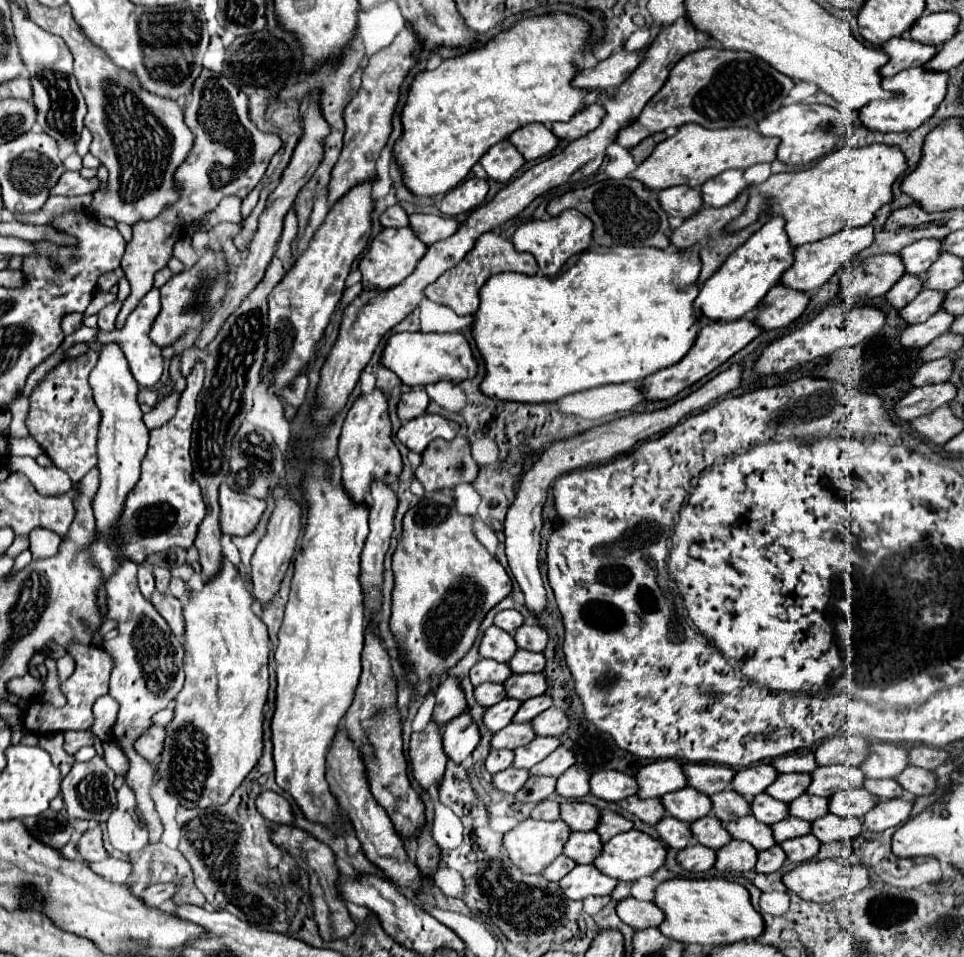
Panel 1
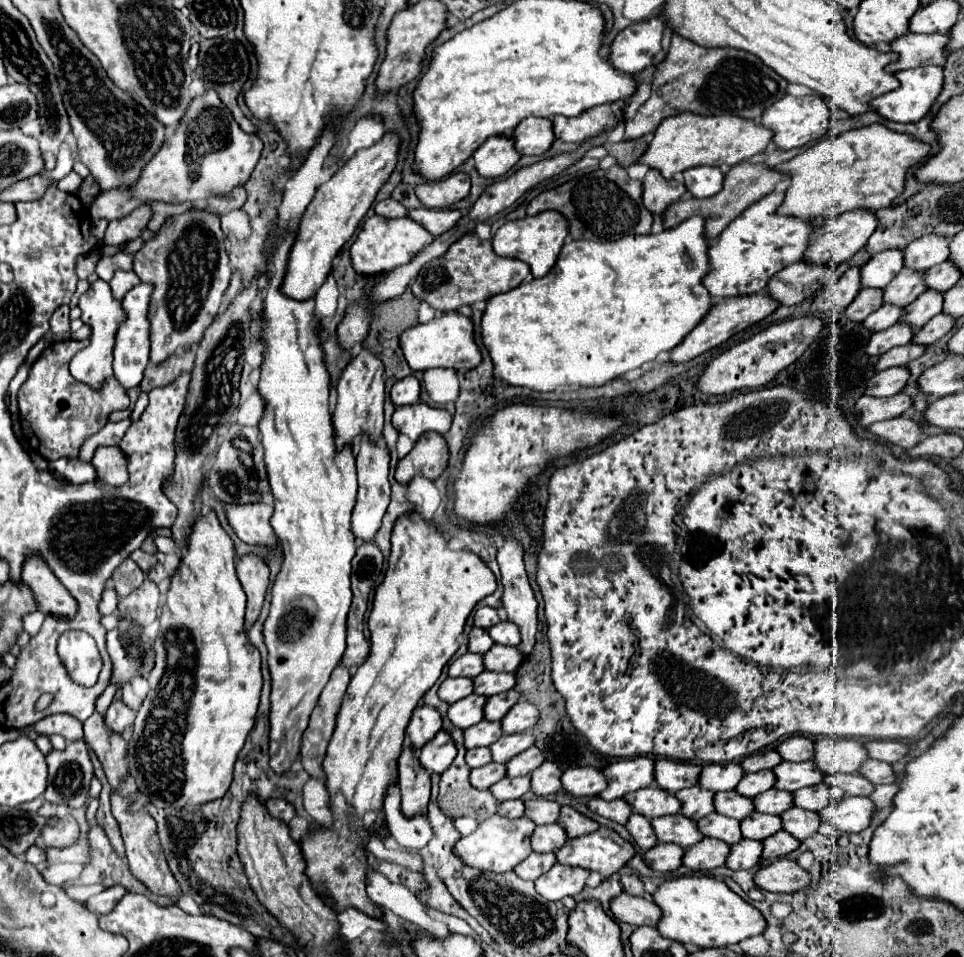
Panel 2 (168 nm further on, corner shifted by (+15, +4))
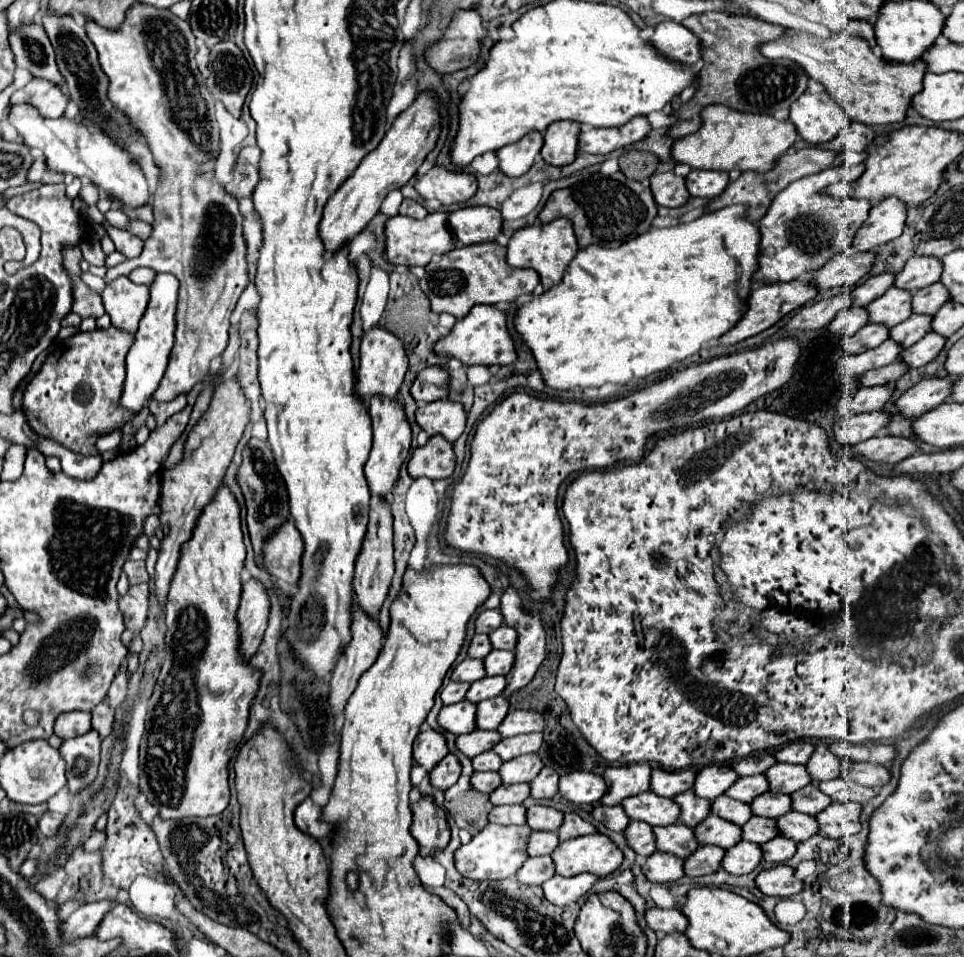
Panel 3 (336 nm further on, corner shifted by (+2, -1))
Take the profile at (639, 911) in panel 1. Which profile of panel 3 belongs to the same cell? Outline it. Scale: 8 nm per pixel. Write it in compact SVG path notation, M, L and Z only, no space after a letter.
M651 907L645 913L647 925L657 931L657 933L675 933L675 931L685 931L689 921L687 917L679 911L679 909L659 909L659 907Z

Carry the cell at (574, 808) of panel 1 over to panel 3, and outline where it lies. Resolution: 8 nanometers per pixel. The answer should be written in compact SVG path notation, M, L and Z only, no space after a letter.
M533 805L527 809L527 825L535 831L557 831L561 827L563 813L553 807Z

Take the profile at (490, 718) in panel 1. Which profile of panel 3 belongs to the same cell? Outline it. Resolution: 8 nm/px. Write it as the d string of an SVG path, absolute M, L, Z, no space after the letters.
M469 701L445 705L437 715L437 723L455 735L471 733L475 729L475 705Z

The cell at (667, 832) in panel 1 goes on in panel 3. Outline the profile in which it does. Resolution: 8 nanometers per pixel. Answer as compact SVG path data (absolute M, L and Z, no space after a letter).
M631 821L627 825L627 829L623 831L627 845L643 857L649 857L651 853L655 853L655 841L653 841L653 833L651 833L651 825L645 825L643 821Z

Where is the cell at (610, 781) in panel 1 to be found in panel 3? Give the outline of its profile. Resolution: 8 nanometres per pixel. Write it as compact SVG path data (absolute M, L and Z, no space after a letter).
M573 771L559 779L559 795L575 805L589 805L599 801L607 791L601 775L589 771Z

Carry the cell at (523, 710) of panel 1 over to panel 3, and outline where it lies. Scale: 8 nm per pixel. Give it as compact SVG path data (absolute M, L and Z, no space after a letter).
M493 697L489 701L477 703L477 729L497 729L509 711L509 701L505 697Z

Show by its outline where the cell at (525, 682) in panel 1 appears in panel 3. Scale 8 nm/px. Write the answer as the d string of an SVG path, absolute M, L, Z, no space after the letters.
M483 677L481 681L473 681L471 683L469 693L465 695L465 699L471 701L471 703L479 703L483 699L497 697L497 695L503 693L505 685L507 685L505 677Z

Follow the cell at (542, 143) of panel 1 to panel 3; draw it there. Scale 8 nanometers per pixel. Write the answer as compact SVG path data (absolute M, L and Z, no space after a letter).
M555 121L545 131L545 145L541 149L541 157L549 165L569 165L577 157L577 141L581 133L581 123L577 121Z

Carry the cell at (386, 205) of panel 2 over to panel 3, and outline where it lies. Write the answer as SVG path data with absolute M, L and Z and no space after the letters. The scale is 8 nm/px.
M405 199L405 201L401 203L401 207L399 207L399 213L401 213L401 215L407 215L407 217L413 217L413 219L423 219L423 217L427 217L427 209L425 209L421 203L413 201L413 199Z

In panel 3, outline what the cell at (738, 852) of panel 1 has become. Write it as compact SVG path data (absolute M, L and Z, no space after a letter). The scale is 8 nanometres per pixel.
M699 845L695 853L691 853L685 863L683 863L683 871L689 877L699 877L699 875L709 875L715 873L721 867L721 859L725 855L725 849L717 847L717 845Z

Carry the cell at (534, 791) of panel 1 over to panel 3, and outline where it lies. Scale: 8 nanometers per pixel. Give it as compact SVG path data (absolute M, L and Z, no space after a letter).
M517 783L517 785L499 785L489 795L489 801L493 805L507 805L507 803L523 803L527 797L529 797L529 785Z

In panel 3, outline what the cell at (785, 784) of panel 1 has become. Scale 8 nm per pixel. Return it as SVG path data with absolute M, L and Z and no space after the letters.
M753 775L753 777L739 777L739 781L735 781L735 785L731 785L725 791L725 795L741 803L751 803L757 795L765 791L769 791L769 783L765 775Z

